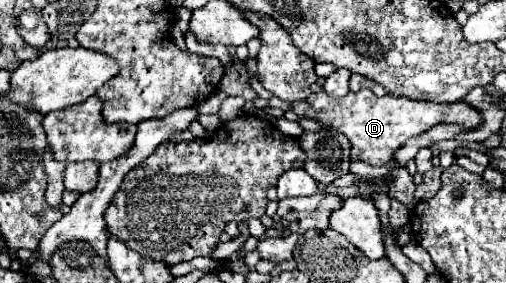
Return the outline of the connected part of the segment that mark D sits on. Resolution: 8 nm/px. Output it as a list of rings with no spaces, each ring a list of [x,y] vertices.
[[[362,89],[358,93],[348,93],[346,97],[332,99],[330,95],[312,93],[306,103],[316,111],[316,123],[322,123],[326,131],[340,131],[350,141],[350,159],[362,161],[366,165],[386,165],[394,149],[398,149],[408,137],[420,135],[438,123],[464,123],[466,127],[478,127],[482,115],[468,107],[466,103],[428,103],[412,101],[404,97],[384,95],[376,97],[372,91]]]

